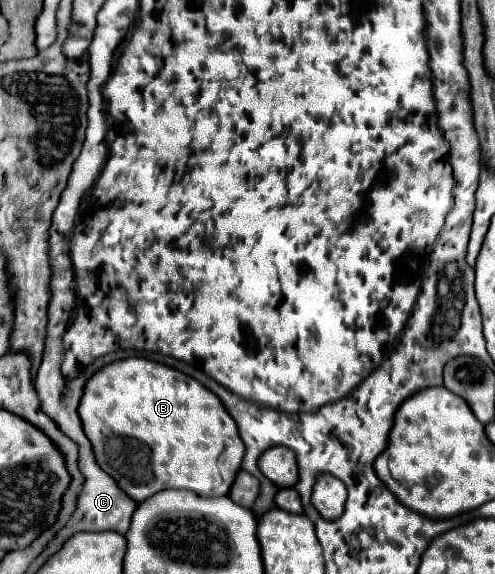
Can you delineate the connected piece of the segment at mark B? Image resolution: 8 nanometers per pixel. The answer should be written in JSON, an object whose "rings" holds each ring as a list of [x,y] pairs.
{"rings":[[[128,357],[98,369],[86,383],[78,415],[84,433],[92,443],[96,463],[130,495],[136,503],[152,497],[162,489],[190,489],[200,497],[220,497],[230,491],[244,457],[244,443],[238,435],[234,419],[228,415],[220,399],[176,369],[142,357]]]}

